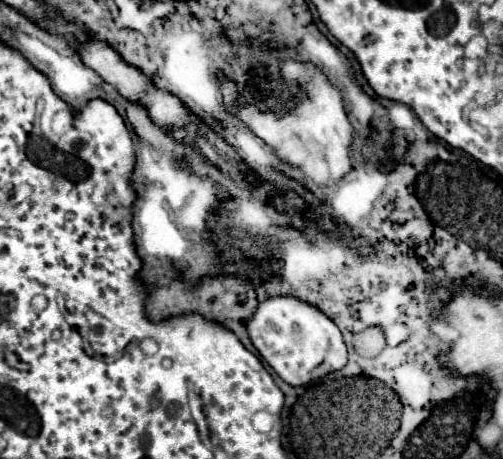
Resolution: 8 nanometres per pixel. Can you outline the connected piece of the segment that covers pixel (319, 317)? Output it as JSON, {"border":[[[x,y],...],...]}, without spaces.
{"border":[[[278,295],[262,301],[246,321],[246,331],[262,359],[288,385],[304,385],[346,365],[346,345],[336,323],[318,307],[290,295]]]}

